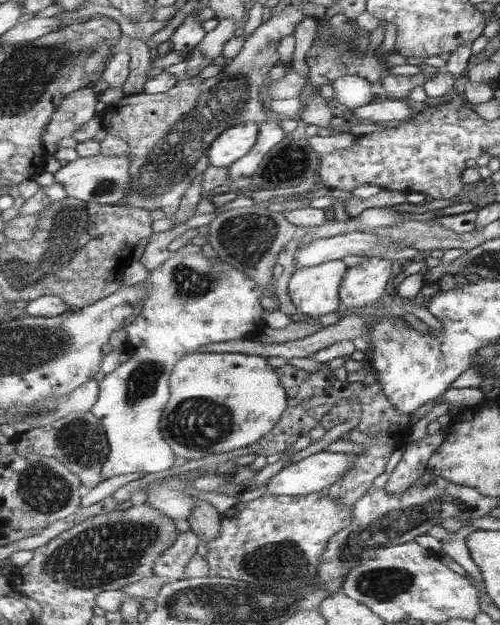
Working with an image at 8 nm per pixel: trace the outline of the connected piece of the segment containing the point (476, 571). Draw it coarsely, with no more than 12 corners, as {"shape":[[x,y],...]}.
{"shape":[[470,524],[443,539],[442,554],[456,561],[484,587],[479,565],[466,543]]}

